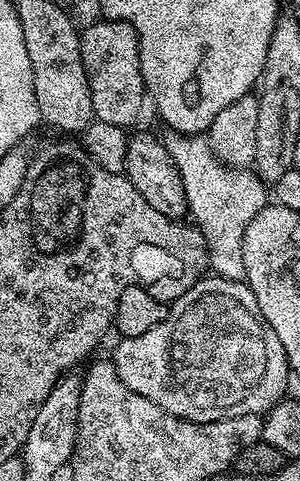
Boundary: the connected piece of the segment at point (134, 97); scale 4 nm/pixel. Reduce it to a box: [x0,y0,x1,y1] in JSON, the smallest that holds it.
[80,21,148,128]

